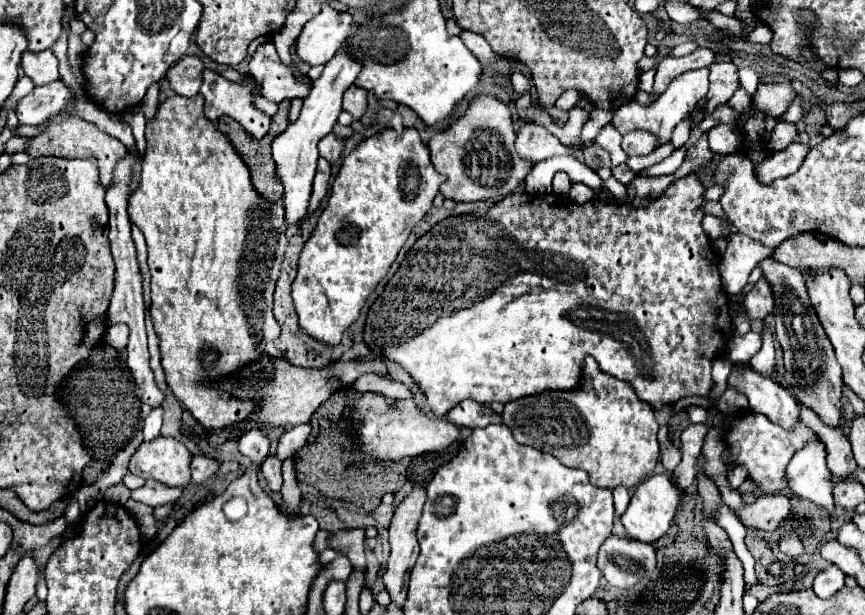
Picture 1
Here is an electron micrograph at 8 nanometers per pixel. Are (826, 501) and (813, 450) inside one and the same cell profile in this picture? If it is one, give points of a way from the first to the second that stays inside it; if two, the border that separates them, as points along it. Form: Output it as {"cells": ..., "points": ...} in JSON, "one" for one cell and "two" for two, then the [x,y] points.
{"cells":"one","points":[[825,499]]}

